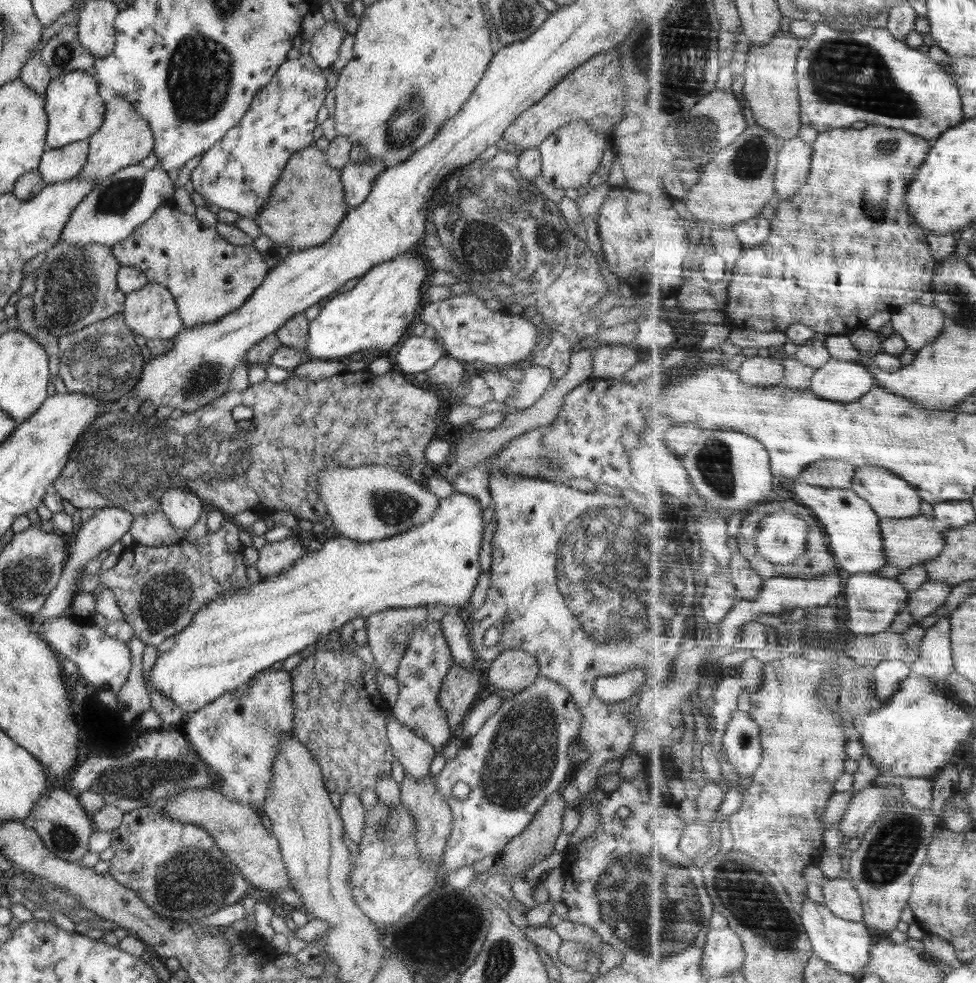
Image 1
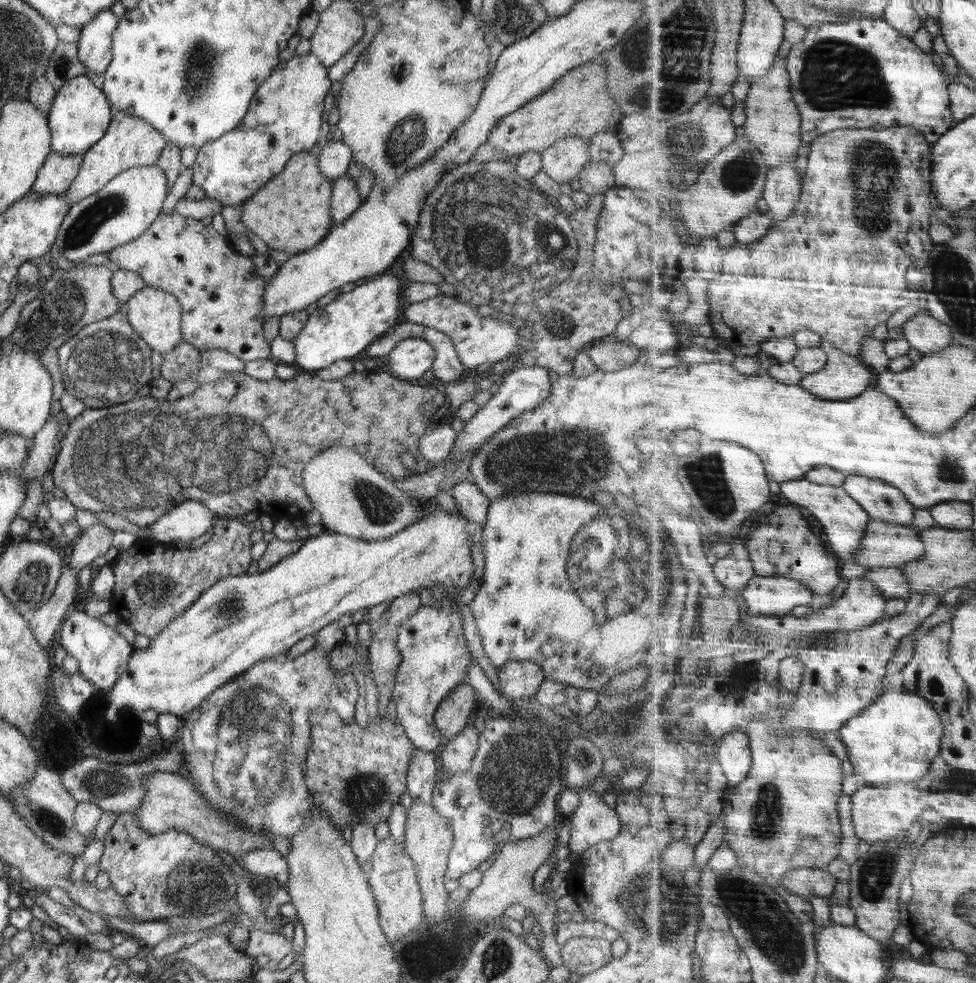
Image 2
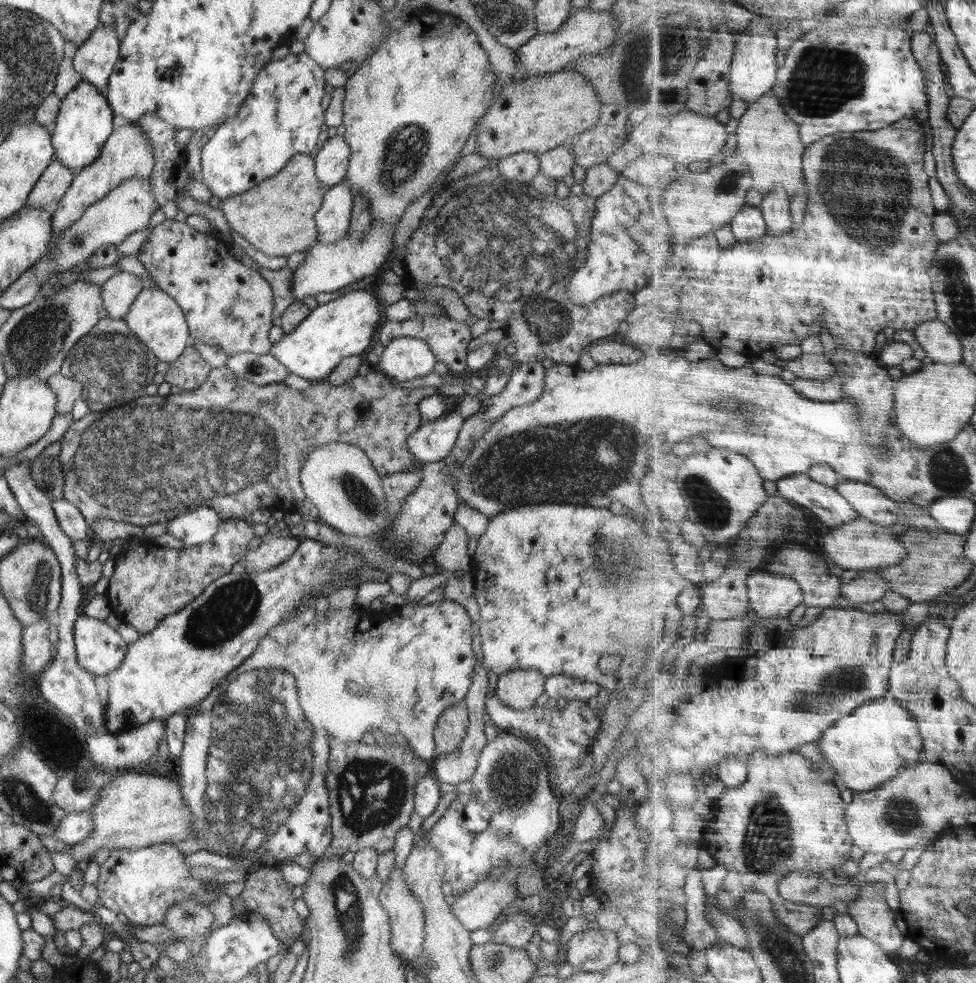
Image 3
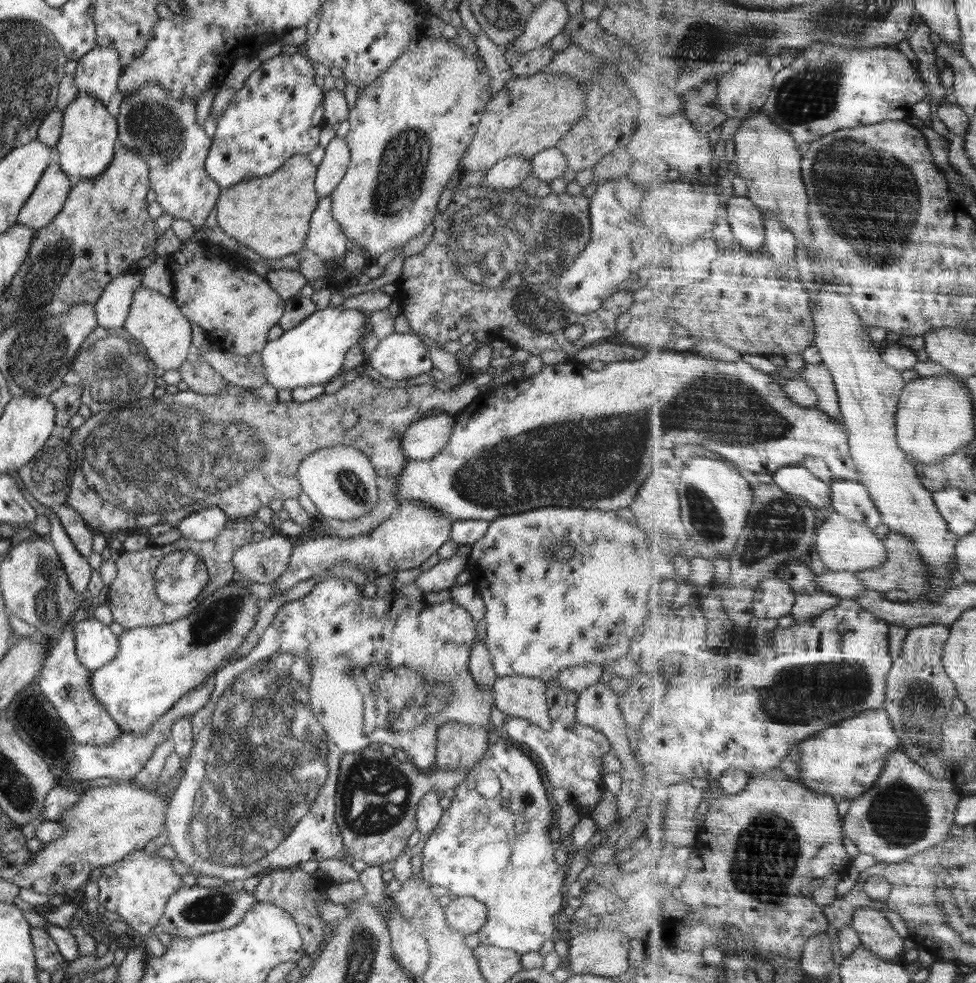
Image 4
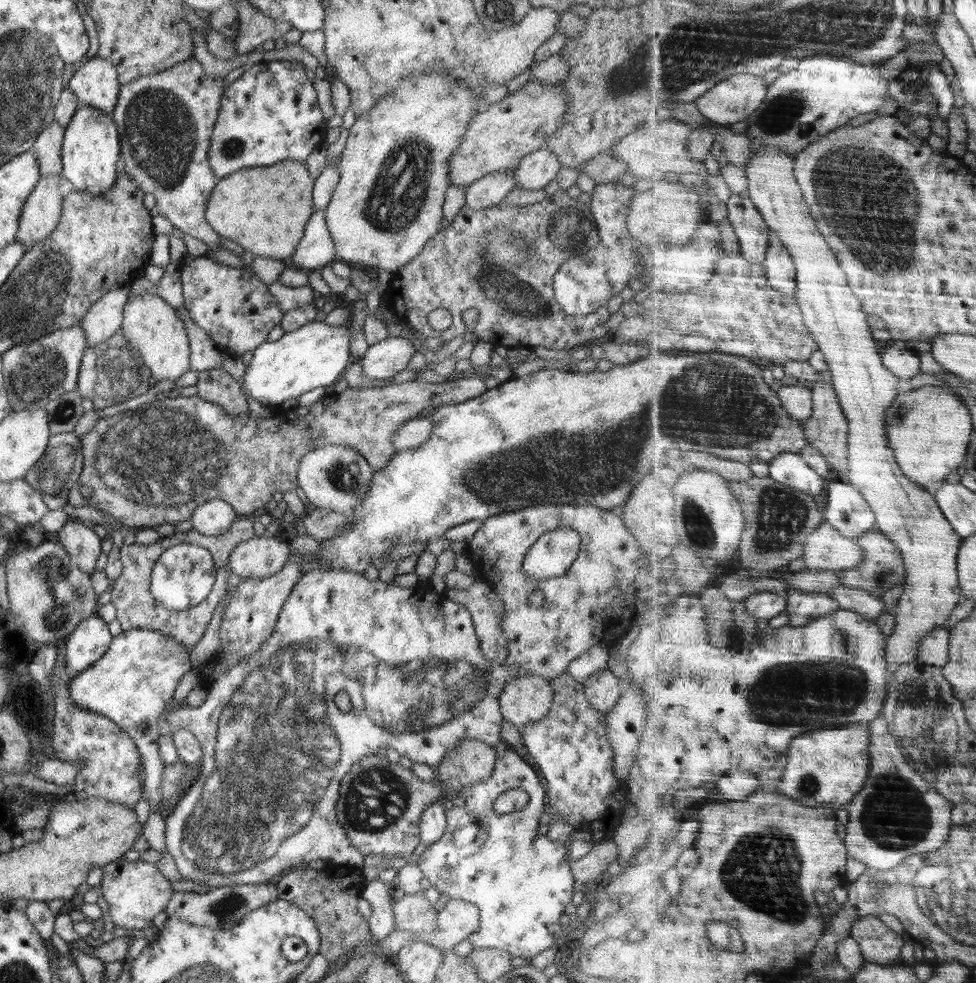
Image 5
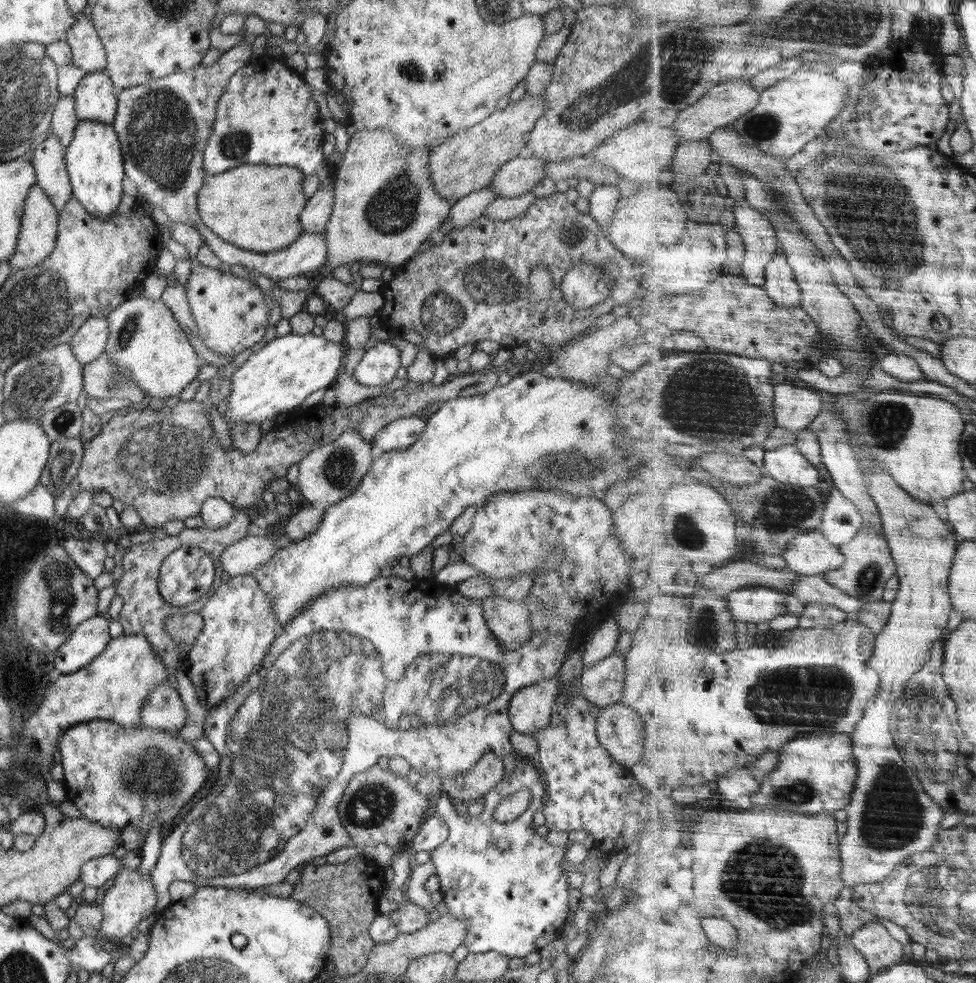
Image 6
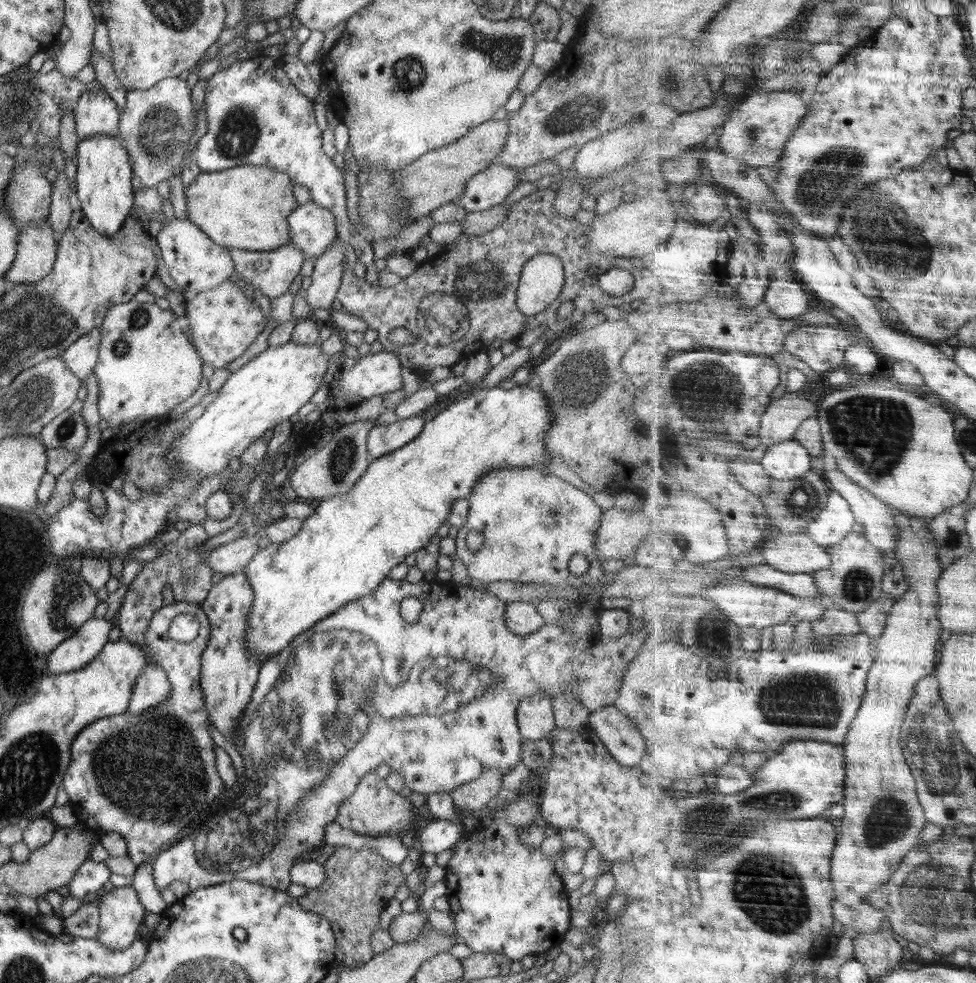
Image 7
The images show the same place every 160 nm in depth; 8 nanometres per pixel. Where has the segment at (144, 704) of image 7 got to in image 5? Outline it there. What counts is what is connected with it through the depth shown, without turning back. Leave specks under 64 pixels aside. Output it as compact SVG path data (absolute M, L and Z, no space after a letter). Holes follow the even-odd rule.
M312 569L294 585L288 598L281 606L275 629L260 647L260 650L253 652L243 658L243 661L220 673L220 676L211 684L208 696L201 705L184 704L175 706L175 708L167 707L164 720L171 726L172 734L178 729L189 730L198 739L199 745L203 747L203 755L202 765L195 768L196 774L193 781L185 786L183 793L173 796L171 792L168 792L162 800L162 804L160 804L159 811L165 819L166 852L161 852L162 858L155 862L156 868L167 879L202 882L211 889L232 883L266 883L274 874L283 874L287 870L304 867L310 861L315 860L324 860L347 868L363 867L364 855L352 846L350 838L337 820L337 802L342 778L352 770L352 766L360 762L363 756L374 755L380 748L386 750L394 748L401 756L408 756L413 763L426 764L436 769L442 762L443 756L463 738L481 740L491 747L495 747L499 742L504 742L501 737L501 722L504 720L502 713L498 710L498 694L502 692L502 688L490 688L488 692L486 691L491 665L482 654L468 609L463 604L450 600L444 595L440 587L434 586L431 582L402 588L395 585L394 581L383 582L380 579L370 581L364 575L346 572L346 570ZM338 672L360 682L364 686L364 692L360 692L360 686L356 682L344 678ZM340 690L344 690L348 694L348 700L350 700L350 706L352 706L350 712L342 712L334 704L334 698ZM322 712L328 714L336 736L332 732L328 732L328 718L326 718L326 714L322 716Z

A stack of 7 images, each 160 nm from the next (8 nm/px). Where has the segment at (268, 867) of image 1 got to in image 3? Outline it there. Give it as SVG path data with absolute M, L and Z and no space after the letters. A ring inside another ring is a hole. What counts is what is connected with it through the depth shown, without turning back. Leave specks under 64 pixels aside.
M143 771L116 773L90 809L94 829L90 837L78 845L70 845L64 853L71 854L77 868L94 858L101 848L112 850L140 850L159 843L172 843L183 855L206 849L206 844L192 838L192 814L182 798L177 782L164 774Z

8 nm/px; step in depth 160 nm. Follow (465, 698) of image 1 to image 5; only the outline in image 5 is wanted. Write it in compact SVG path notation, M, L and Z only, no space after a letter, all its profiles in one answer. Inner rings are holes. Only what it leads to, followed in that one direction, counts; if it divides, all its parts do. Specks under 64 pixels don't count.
M463 738L443 756L436 777L448 791L460 792L466 786L486 782L496 768L496 751L481 740Z

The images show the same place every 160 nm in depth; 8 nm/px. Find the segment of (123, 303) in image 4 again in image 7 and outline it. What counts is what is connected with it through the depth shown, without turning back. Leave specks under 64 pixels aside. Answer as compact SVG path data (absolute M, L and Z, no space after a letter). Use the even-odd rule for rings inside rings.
M94 328L92 332L76 339L61 356L60 360L66 368L72 371L80 380L80 388L76 397L83 402L87 397L86 378L94 371L97 364L101 330Z

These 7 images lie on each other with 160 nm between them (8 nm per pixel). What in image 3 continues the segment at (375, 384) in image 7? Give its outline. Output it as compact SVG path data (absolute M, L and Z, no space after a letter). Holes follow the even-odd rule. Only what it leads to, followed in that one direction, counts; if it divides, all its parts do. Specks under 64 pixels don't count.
M399 337L385 347L375 368L399 381L414 380L434 371L436 358L420 339Z

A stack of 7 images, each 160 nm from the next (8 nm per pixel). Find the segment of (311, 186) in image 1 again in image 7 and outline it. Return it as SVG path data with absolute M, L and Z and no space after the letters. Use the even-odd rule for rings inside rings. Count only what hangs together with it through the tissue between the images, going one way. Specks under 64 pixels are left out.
M244 165L203 172L185 191L188 218L216 244L247 251L271 251L291 240L288 215L299 205L288 174L275 168Z

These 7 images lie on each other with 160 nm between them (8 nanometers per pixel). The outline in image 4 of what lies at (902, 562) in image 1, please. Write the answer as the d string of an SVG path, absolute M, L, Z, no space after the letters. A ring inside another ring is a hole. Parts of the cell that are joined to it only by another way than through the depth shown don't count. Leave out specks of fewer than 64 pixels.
M838 512L828 514L819 528L816 538L817 552L827 568L832 571L870 570L880 568L889 561L889 552L885 540L874 533L872 527L849 519Z

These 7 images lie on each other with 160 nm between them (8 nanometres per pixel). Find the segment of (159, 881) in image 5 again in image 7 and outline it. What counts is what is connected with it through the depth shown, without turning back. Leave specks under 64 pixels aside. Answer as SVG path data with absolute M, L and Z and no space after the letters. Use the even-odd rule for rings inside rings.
M130 886L114 887L99 897L99 929L95 939L107 949L128 948L140 937L140 925L148 914Z

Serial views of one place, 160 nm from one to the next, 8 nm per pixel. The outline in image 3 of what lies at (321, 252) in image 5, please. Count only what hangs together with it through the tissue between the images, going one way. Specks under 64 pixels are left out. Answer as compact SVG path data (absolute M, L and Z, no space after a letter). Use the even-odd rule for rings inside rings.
M338 183L325 189L325 198L315 214L318 243L331 243L348 233L353 194L344 184Z

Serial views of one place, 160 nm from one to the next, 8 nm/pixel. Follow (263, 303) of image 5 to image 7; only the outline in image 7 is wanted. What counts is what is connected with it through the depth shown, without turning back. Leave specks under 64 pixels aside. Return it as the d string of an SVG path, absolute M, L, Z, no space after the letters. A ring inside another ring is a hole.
M226 279L224 284L195 294L191 301L186 301L185 321L191 330L196 352L212 369L225 368L248 350L252 342L264 331L267 320L259 306L246 298L244 287L240 283Z

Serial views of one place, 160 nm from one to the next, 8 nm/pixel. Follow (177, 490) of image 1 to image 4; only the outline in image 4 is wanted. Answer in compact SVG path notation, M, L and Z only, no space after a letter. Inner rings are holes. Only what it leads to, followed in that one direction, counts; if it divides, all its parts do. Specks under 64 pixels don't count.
M210 506L185 516L177 528L182 537L204 542L220 536L228 520L230 518L221 508Z

